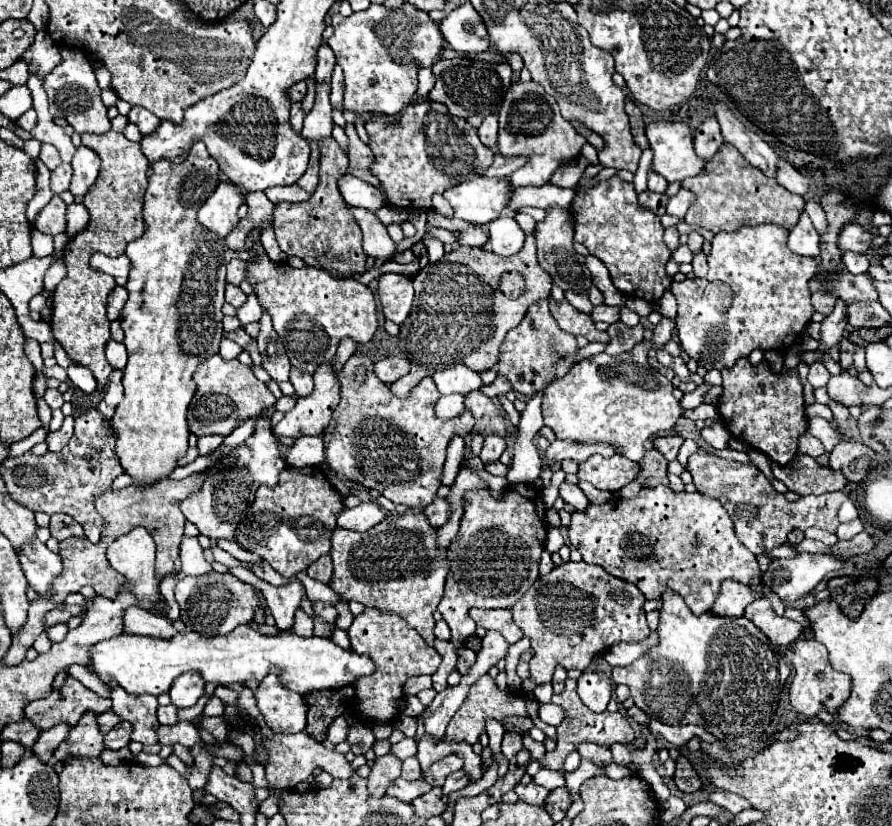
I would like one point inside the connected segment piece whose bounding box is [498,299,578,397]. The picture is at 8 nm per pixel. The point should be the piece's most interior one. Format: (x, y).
(548, 352)

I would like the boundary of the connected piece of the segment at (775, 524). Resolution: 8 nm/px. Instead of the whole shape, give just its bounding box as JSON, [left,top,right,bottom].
[686,453,846,555]

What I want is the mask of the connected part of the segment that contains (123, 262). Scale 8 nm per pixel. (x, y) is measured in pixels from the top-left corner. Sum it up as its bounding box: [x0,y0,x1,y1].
[92,253,128,285]

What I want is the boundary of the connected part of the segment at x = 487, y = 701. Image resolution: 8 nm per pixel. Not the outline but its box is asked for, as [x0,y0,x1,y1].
[446,675,526,745]

